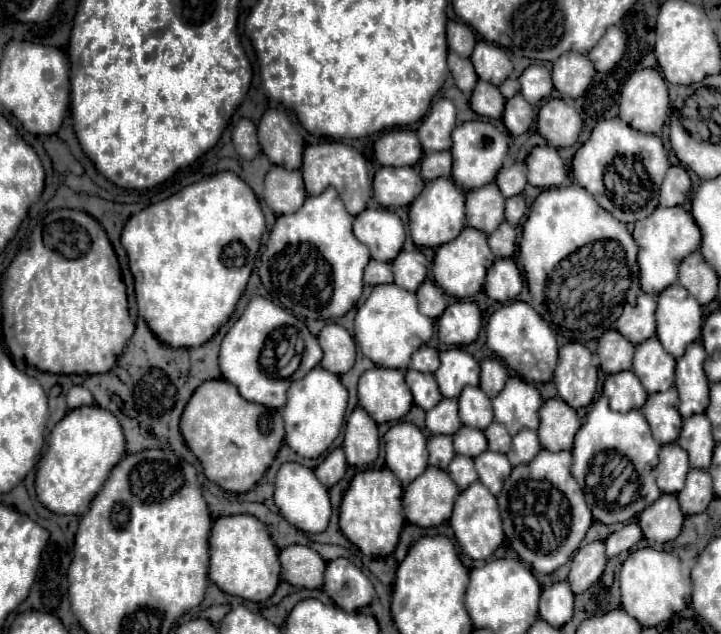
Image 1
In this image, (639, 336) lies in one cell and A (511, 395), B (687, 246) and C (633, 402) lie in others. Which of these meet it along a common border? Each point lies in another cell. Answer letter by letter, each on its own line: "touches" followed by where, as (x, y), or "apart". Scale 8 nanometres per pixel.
A: apart
B: touches (648, 293)
C: apart

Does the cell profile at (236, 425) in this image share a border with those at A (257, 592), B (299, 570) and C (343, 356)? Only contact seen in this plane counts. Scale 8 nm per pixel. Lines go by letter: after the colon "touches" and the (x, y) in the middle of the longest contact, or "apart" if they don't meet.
A: apart
B: apart
C: apart

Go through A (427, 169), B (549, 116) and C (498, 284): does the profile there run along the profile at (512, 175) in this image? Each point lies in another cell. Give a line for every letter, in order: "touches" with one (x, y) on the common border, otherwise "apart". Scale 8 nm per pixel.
A: apart
B: apart
C: apart

